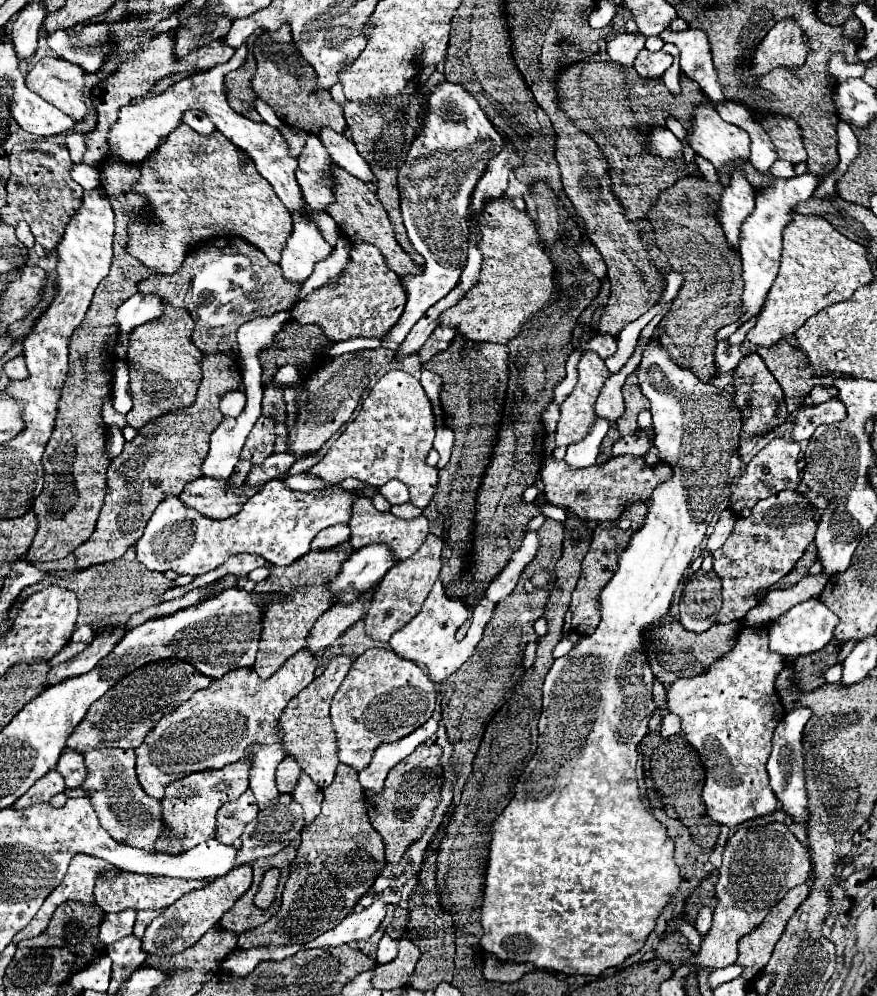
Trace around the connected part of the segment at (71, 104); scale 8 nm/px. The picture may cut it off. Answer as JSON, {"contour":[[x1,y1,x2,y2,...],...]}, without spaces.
{"contour":[[44,57,26,75,26,87,64,111,74,121,80,121,88,109,84,103,86,71,60,57]]}

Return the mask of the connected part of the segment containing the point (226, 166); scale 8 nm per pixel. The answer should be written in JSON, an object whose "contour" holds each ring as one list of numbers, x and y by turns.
{"contour":[[180,123,166,141,152,151,150,157,146,157,146,165,142,165,142,181,134,185,136,193,142,193,142,197,148,199,150,213,156,213,160,223,146,219,142,225,134,225,134,229,130,229,130,253,160,273,176,273,194,245,202,245,214,237,242,237,256,245,272,263,278,263,280,253,286,247,286,237,292,229,290,211,282,205,282,201,278,201,270,183,254,169,254,163,240,167,242,157,244,151,240,151,222,133,214,131,210,135,198,135,188,125]]}

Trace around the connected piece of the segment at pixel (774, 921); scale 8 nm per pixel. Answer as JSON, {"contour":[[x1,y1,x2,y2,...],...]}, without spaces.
{"contour":[[807,883,790,889,780,899,780,903,770,909,766,919,754,931,750,931,748,935,740,939,738,943,740,957,736,963,744,967,742,977,752,979,766,967,774,951,774,945,778,943,788,919,792,917,792,913,798,909,798,905,808,897,809,893,810,887]]}

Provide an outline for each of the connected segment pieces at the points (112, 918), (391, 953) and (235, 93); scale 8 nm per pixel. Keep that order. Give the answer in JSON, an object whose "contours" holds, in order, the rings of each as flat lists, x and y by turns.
{"contours":[[[126,909,122,913,116,913,116,915,108,915,104,921,102,921,102,929,100,929,100,941,104,945,110,945,110,943,116,943,118,939,126,937,126,935,132,935,132,927,134,927,134,919,136,919,136,909]],[[384,935,380,945,378,945,378,957,376,957,376,963,384,965,384,963,390,963,394,961,398,955,398,943,390,937,390,935]],[[255,33,248,37,247,47,249,54,246,63,244,63,240,69,228,73,226,79,224,79,224,85,226,85,226,89,228,89,228,103,230,103,230,107,232,107,236,113,244,115,246,119,260,123,262,117,260,117,260,115,256,113,256,109,254,109,254,97,256,97,256,93,254,93,254,89,252,89,252,85,250,85,252,75,254,75,254,71,256,71,256,59,254,59,253,55,256,38,257,35]]]}

